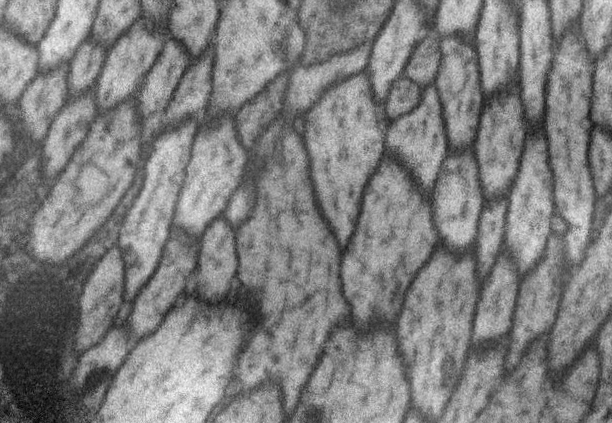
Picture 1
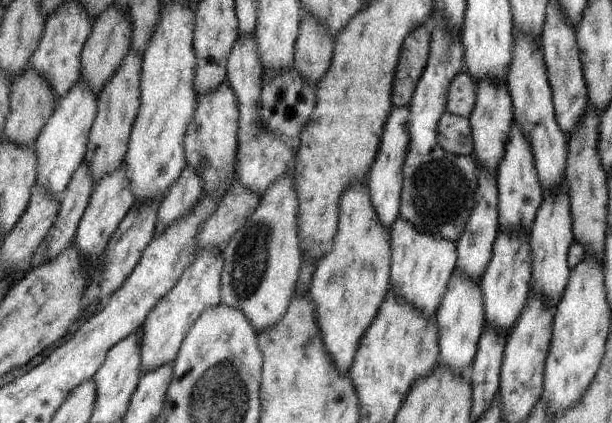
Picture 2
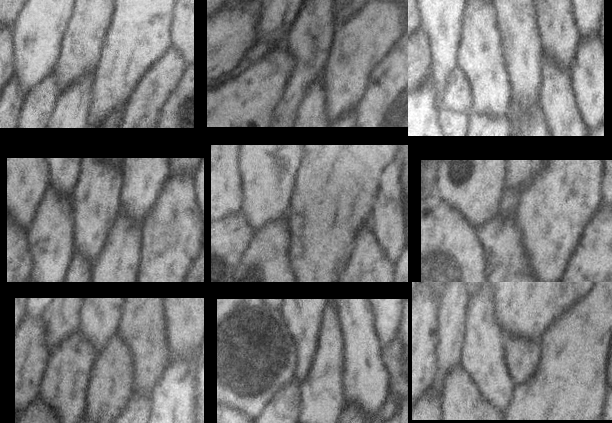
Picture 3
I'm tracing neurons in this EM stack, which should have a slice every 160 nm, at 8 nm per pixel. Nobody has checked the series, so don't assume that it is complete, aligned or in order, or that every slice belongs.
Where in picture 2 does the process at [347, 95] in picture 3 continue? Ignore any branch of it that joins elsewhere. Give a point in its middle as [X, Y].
[165, 329]

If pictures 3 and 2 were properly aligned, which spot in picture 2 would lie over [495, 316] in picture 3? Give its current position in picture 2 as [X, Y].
[287, 37]

